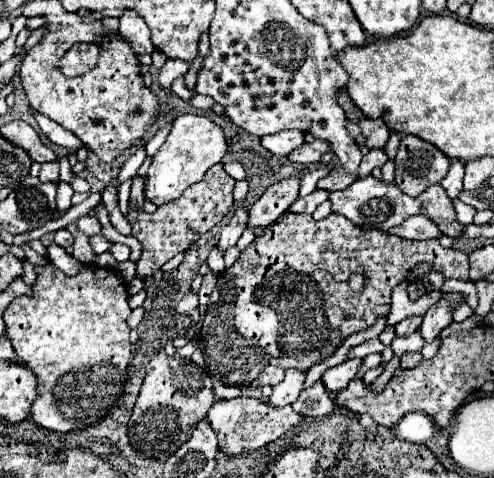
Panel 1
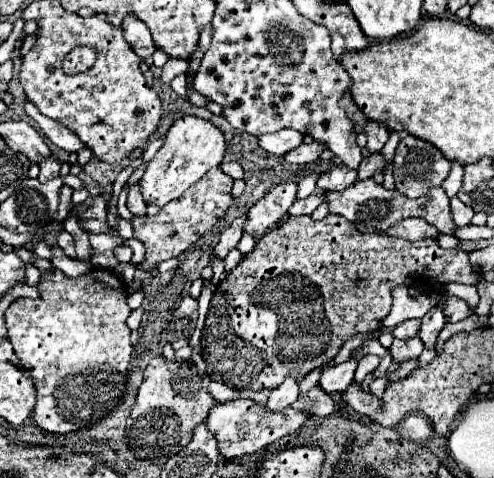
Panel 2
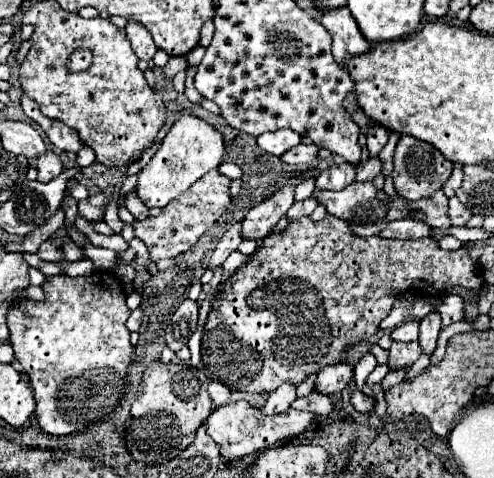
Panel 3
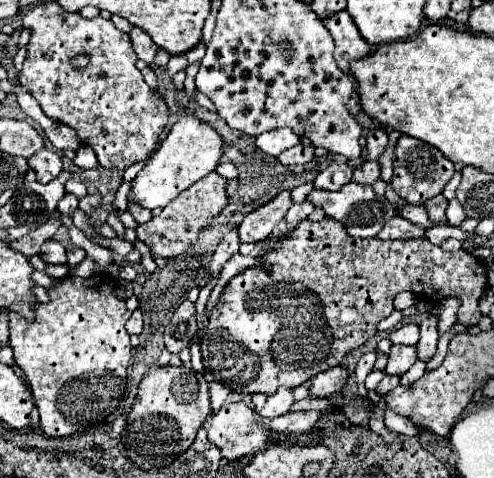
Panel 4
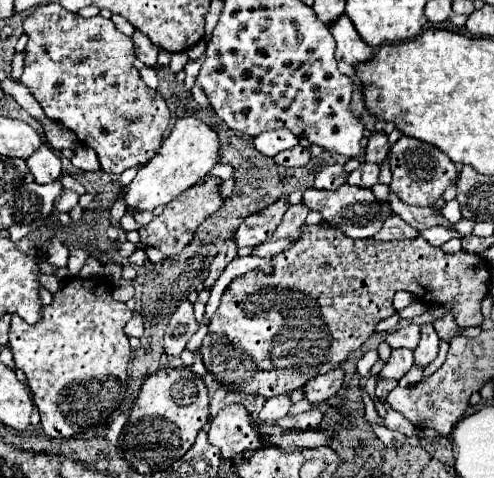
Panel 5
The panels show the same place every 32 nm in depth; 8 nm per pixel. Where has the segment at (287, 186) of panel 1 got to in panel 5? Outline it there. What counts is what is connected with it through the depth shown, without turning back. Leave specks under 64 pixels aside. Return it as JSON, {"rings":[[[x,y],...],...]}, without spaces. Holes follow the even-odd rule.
{"rings":[[[282,198],[276,204],[268,206],[264,212],[258,212],[256,216],[250,216],[248,220],[244,220],[236,230],[238,248],[258,246],[264,240],[268,240],[272,236],[272,232],[276,230],[276,226],[280,224],[286,210],[288,210],[288,202],[286,202],[286,198]]]}

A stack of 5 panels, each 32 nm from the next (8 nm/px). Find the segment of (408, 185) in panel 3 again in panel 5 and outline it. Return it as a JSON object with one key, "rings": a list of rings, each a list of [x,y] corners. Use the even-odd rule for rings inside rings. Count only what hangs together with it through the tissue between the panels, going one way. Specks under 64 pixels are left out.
{"rings":[[[402,136],[390,148],[388,162],[392,170],[390,190],[408,206],[432,206],[458,176],[454,162],[442,150],[412,136]]]}

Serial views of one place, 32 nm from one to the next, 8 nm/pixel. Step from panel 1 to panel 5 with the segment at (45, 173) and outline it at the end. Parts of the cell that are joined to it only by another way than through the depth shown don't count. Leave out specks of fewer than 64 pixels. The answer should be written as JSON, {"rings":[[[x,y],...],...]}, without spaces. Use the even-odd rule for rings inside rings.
{"rings":[[[42,144],[42,146],[26,160],[26,164],[28,164],[28,170],[32,172],[32,176],[34,176],[34,180],[36,180],[38,184],[50,184],[50,182],[58,180],[60,170],[62,170],[62,166],[60,166],[60,156],[58,156],[52,148],[48,148],[46,144]]]}

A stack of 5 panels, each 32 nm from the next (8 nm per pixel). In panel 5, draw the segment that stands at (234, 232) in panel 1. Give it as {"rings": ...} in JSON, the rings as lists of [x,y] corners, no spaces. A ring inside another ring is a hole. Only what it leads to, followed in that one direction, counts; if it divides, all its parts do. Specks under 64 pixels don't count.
{"rings":[[[232,238],[232,240],[228,240],[228,244],[222,246],[222,250],[218,252],[218,256],[212,260],[212,264],[210,264],[210,272],[208,272],[208,278],[204,280],[204,288],[208,288],[208,290],[214,288],[216,280],[220,278],[220,274],[224,272],[224,268],[236,258],[236,252],[238,252],[238,248],[236,248],[236,242],[234,242],[234,238]]]}

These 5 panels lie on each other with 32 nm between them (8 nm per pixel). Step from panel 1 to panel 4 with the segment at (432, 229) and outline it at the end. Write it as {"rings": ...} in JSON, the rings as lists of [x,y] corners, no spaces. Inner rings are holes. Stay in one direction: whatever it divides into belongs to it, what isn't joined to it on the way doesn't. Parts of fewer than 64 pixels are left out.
{"rings":[[[396,216],[396,218],[390,218],[384,228],[378,232],[376,238],[380,240],[396,240],[396,238],[420,238],[424,236],[424,230],[418,228],[416,224]]]}

